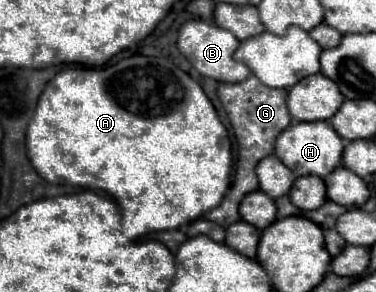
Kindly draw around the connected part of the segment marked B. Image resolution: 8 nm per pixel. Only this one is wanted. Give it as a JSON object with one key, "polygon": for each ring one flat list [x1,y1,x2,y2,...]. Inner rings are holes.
{"polygon":[[200,18,198,20,188,20,180,28,176,44,178,44,178,50,192,62,192,66,208,78,214,78,218,82,236,84,236,82,242,82,250,76,250,68,242,66,242,62,234,60,234,50,238,50,240,40,234,38,234,34,230,34,230,30,222,30,214,24,208,24,204,20,200,20]]}

